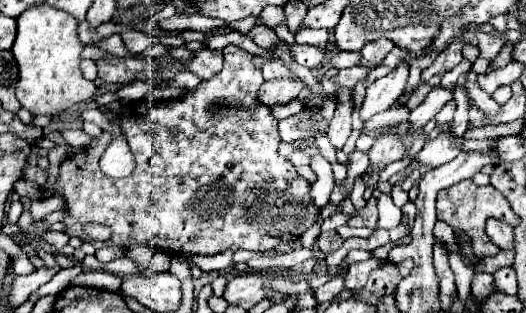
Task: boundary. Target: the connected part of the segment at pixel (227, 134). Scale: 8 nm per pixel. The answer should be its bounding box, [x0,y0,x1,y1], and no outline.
[24,44,320,256]

